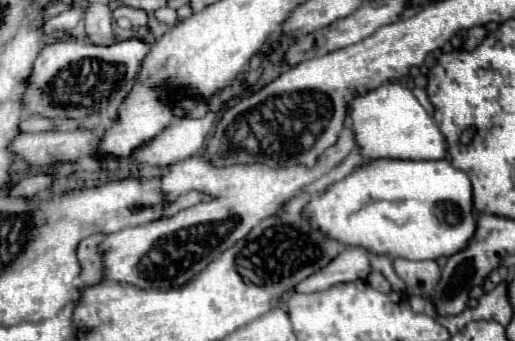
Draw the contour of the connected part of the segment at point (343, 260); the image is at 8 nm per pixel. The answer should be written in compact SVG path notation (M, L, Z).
M345 246L341 254L329 262L323 270L315 272L307 280L303 280L297 286L297 292L315 292L315 290L327 290L341 282L353 282L353 280L365 280L371 272L369 264L369 250L359 246Z

